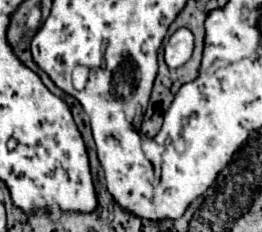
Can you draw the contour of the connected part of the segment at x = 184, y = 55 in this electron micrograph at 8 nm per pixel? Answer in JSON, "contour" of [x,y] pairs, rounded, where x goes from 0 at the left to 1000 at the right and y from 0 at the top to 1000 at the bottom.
{"contour":[[[679,121],[626,198],[626,267],[641,293],[679,293],[725,259],[740,216],[740,155],[718,121]]]}

